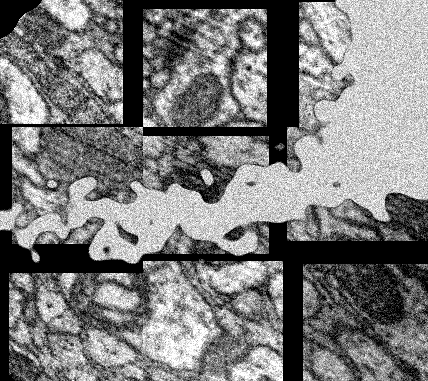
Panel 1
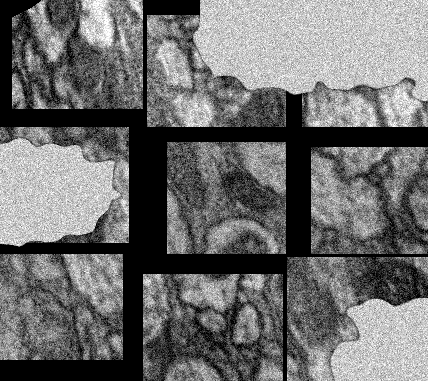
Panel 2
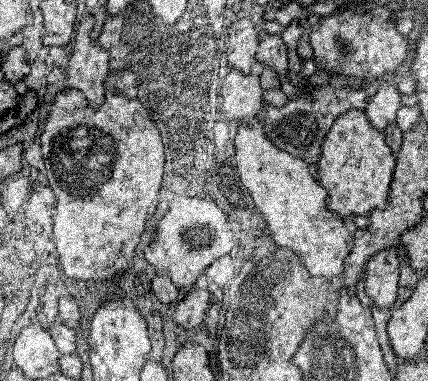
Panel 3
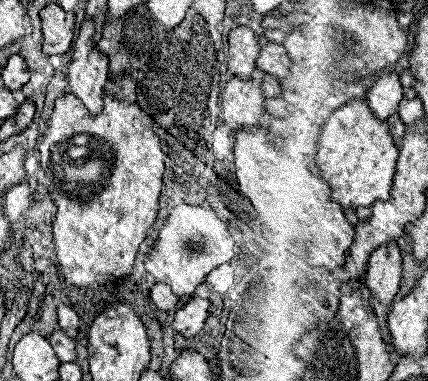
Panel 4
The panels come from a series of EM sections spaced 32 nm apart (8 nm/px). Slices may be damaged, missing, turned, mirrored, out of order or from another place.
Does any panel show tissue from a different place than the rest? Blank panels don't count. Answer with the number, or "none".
none

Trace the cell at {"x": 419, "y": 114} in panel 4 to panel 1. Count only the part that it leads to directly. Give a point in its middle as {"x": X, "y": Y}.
{"x": 198, "y": 97}

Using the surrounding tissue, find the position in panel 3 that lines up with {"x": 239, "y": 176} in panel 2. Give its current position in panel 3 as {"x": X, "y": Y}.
{"x": 228, "y": 165}

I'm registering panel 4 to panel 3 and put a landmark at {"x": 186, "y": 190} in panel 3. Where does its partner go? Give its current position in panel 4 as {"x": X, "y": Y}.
{"x": 185, "y": 198}

